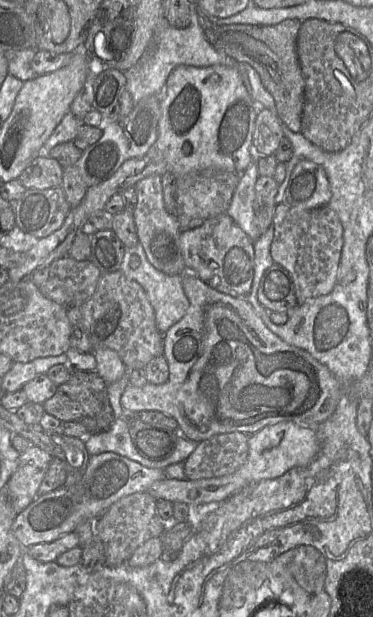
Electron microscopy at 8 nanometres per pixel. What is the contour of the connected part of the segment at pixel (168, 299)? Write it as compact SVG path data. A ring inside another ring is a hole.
M140 242L135 246L125 248L120 271L130 280L139 283L150 301L156 317L158 330L165 334L166 331L181 320L189 309L189 300L185 295L181 275L167 275L157 270L147 259Z

